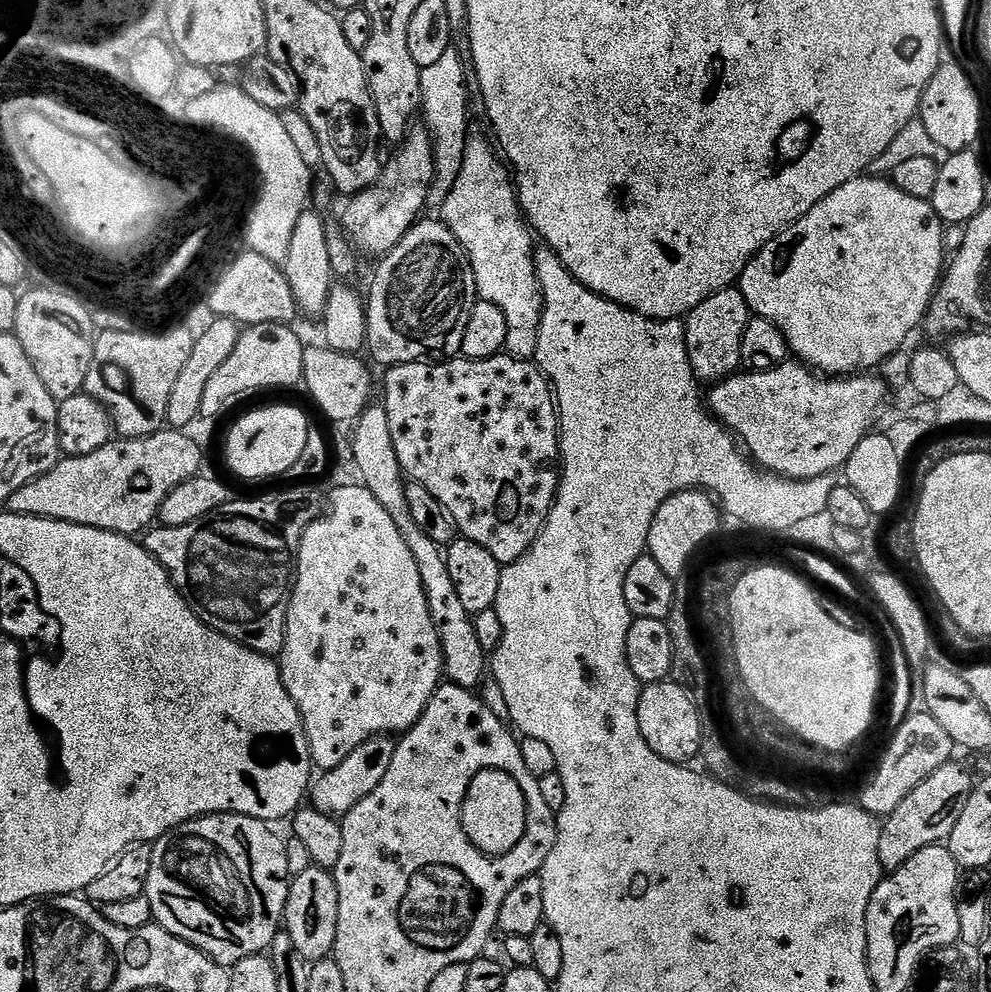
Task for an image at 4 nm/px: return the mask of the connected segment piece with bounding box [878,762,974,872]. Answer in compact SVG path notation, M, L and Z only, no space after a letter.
M957 762L943 764L926 782L914 786L906 798L889 816L883 817L880 837L878 838L878 858L881 869L896 872L918 850L926 850L932 844L944 844L950 833L954 830L954 822L962 814L962 806L970 798L974 787L974 779Z

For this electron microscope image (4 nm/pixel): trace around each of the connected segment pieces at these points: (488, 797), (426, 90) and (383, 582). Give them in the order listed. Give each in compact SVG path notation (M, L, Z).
M488 768L474 776L463 800L462 826L471 844L487 856L512 852L522 840L528 821L528 803L518 782L510 773Z
M453 46L446 50L446 54L442 54L439 62L434 62L434 66L426 66L420 70L420 102L422 105L422 120L426 125L429 134L432 136L432 145L434 146L434 162L436 163L436 177L432 183L432 189L428 195L428 203L432 206L443 205L444 200L448 197L448 192L454 186L454 182L458 178L458 170L460 163L464 157L464 151L470 139L470 131L468 132L468 80L470 84L470 76L464 73L464 64L466 68L466 60L460 57L459 47Z
M340 484L331 490L332 501L329 504L327 501L326 511L304 531L300 539L300 555L296 561L292 595L288 601L288 621L284 627L284 648L278 657L282 682L290 698L294 698L298 706L298 714L304 723L313 765L320 770L338 766L338 762L346 762L346 758L350 758L350 754L354 754L354 750L358 750L358 746L362 746L362 742L370 738L403 734L414 727L418 718L422 718L430 698L440 687L442 677L445 675L443 650L438 631L435 630L434 621L430 616L430 607L427 606L426 591L423 590L414 555L406 546L401 531L394 526L394 521L389 514L386 514L385 507L366 487Z

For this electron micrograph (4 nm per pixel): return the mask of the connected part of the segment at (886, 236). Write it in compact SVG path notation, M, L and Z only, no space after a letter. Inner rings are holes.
M867 174L846 182L846 186L838 186L810 214L798 218L778 238L770 241L765 248L759 252L748 263L746 270L739 278L738 287L740 292L746 298L749 313L766 318L766 322L774 322L778 330L788 343L788 351L797 361L803 362L809 368L817 373L823 374L829 378L843 378L853 374L864 374L869 370L879 369L880 363L890 354L901 351L908 340L908 335L915 328L919 329L924 323L925 316L928 315L928 308L932 304L932 298L936 295L937 288L940 287L942 273L946 268L946 256L944 260L944 231L946 225L944 221L938 218L938 214L933 210L931 203L922 198L911 197L899 189L891 179L878 176L869 176Z

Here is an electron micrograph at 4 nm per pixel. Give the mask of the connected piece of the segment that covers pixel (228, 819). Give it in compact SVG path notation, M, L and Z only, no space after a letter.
M217 812L215 816L199 816L197 820L186 822L174 830L170 830L161 840L152 844L152 861L150 862L150 878L144 891L150 902L152 919L165 928L170 934L182 938L186 943L193 944L198 950L202 950L210 959L225 966L231 966L242 962L242 958L250 958L267 953L271 949L274 938L282 930L284 923L284 911L288 901L288 886L290 877L286 866L286 850L284 840L276 837L271 832L269 825L263 820L255 820L249 816L239 816L233 812Z

